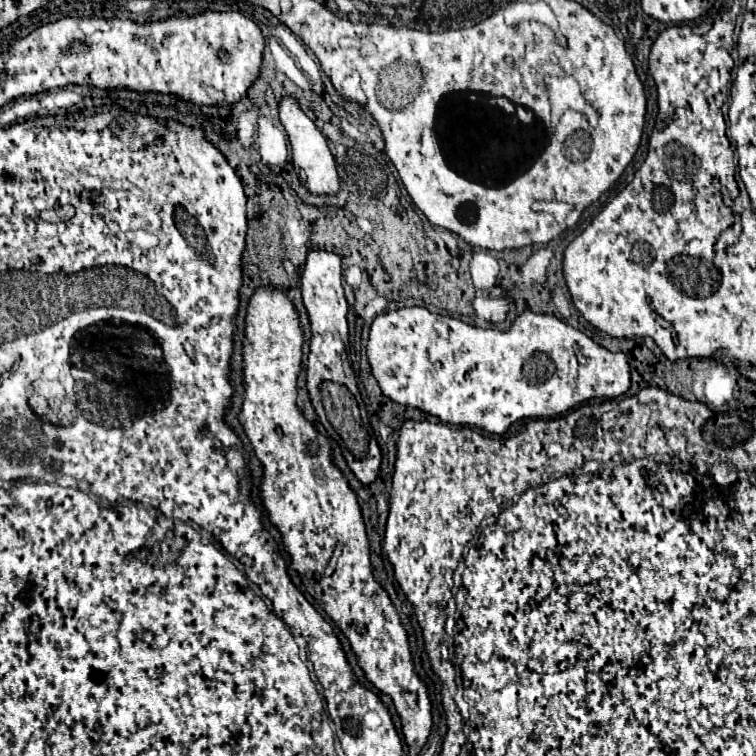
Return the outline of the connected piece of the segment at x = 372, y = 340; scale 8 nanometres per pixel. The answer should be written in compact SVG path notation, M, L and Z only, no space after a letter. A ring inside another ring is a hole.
M414 306L414 308L400 308L394 312L386 312L374 318L372 326L370 326L370 336L368 336L368 344L366 344L366 356L372 368L374 378L378 380L382 392L392 398L398 404L404 406L414 406L420 408L436 418L440 418L442 422L450 422L450 424L464 424L464 426L478 426L480 430L488 432L488 434L506 434L508 428L522 418L556 418L564 412L568 412L570 408L578 406L580 402L586 402L590 398L616 398L624 392L628 392L630 388L630 364L626 360L626 356L622 352L610 352L604 346L596 344L594 340L590 340L584 332L568 326L564 320L556 318L554 314L536 314L532 310L524 310L520 316L514 318L512 326L508 330L496 330L496 328L476 328L470 326L462 320L456 320L452 316L440 316L440 314L432 314L426 308Z

